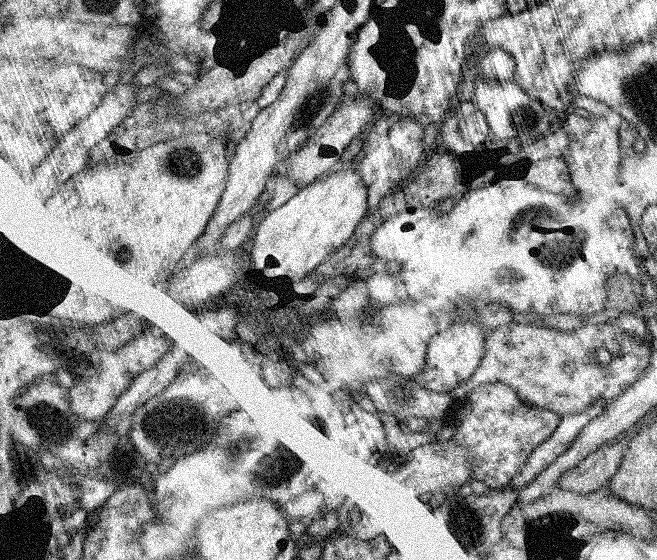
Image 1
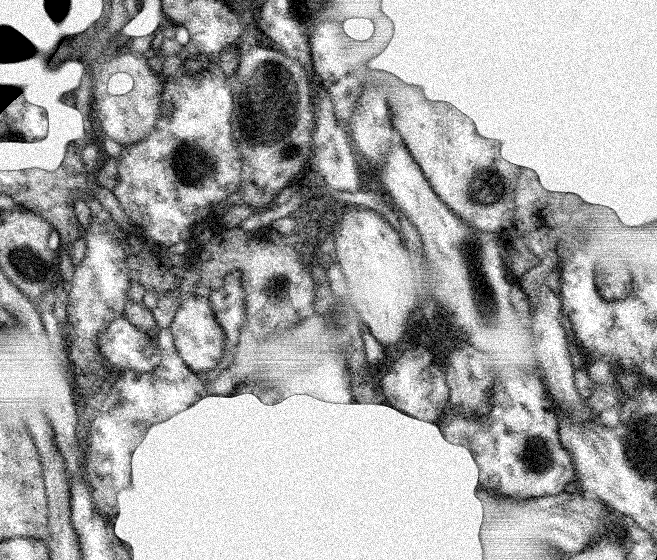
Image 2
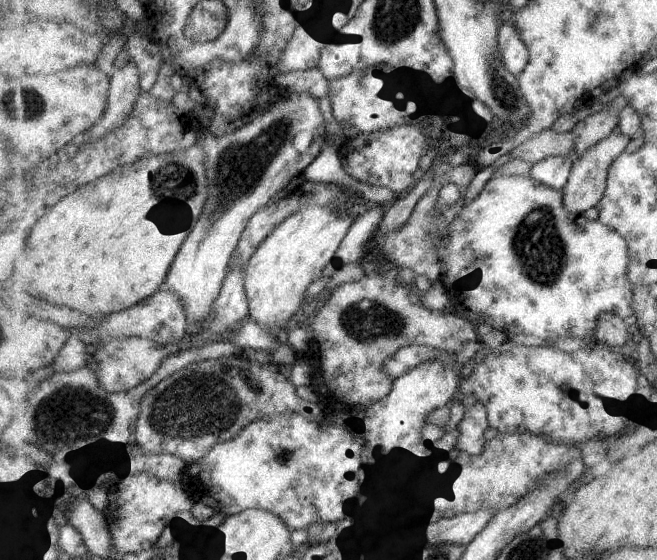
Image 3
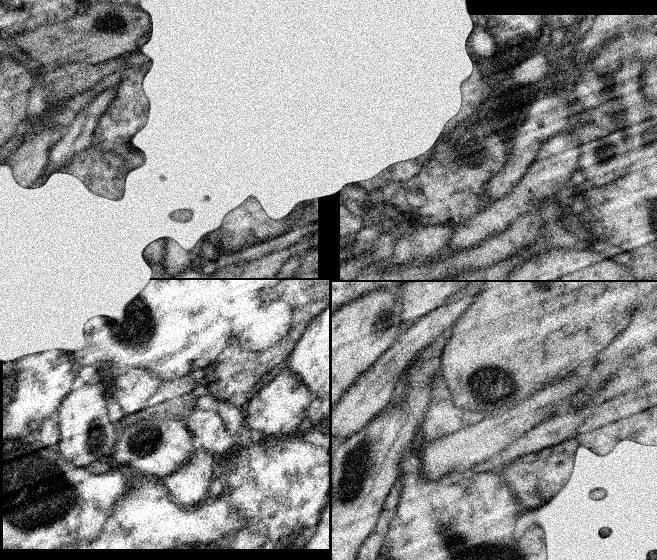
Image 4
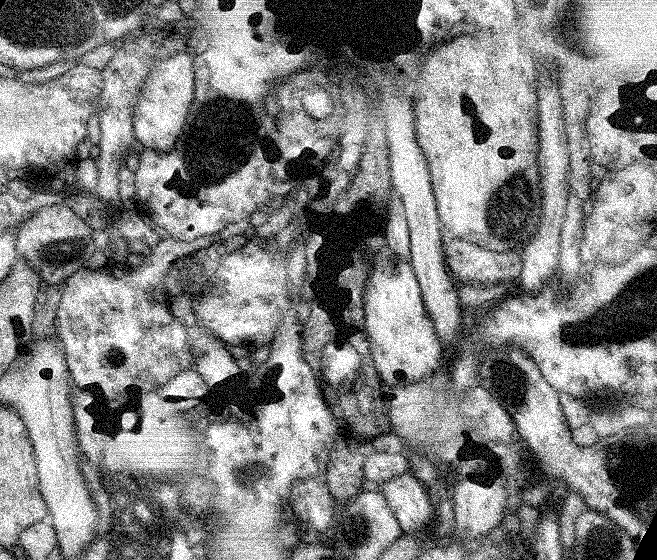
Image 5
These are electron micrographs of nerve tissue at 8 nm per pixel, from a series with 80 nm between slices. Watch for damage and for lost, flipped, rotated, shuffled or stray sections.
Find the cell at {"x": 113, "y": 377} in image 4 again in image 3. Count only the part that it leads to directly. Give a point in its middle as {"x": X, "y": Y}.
{"x": 554, "y": 171}

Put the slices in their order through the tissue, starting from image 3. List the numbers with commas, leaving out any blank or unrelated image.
3, 2, 1, 4, 5

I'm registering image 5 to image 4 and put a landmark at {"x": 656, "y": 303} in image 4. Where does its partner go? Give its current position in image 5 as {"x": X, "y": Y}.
{"x": 530, "y": 24}

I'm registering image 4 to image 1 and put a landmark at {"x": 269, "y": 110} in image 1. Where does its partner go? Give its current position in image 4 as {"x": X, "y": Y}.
{"x": 411, "y": 437}

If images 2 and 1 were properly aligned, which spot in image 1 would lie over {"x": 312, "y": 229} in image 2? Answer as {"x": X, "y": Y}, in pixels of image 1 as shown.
{"x": 286, "y": 317}

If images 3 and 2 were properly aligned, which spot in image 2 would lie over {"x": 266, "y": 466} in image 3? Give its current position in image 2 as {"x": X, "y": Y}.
{"x": 186, "y": 145}

